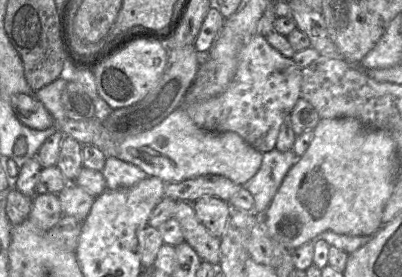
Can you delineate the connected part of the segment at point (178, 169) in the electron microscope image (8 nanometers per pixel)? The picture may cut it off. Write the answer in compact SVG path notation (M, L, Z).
M180 107L161 123L142 133L115 141L102 121L70 120L53 125L64 136L71 136L81 145L94 145L106 157L116 157L142 169L148 176L156 176L165 183L180 182L201 175L219 175L238 185L245 185L259 170L263 153L249 145L236 132L211 132L198 127Z

